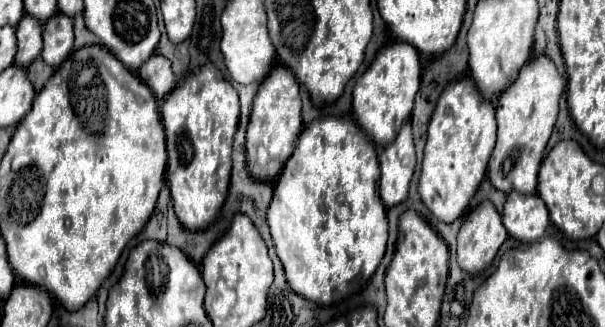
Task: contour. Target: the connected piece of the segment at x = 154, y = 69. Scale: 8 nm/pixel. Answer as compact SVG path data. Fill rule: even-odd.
M153 54L139 70L139 76L149 84L153 94L161 100L175 88L175 76L171 72L171 62L161 56Z

